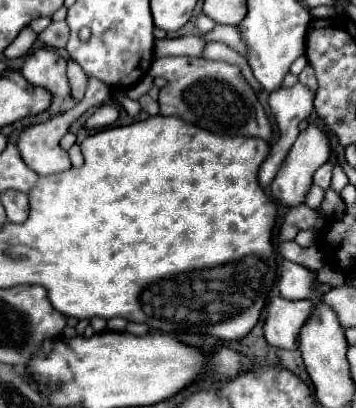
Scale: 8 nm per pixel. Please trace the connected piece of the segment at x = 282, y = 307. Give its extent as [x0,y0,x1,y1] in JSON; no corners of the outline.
[264,298,312,350]

